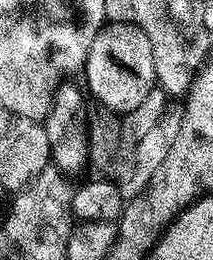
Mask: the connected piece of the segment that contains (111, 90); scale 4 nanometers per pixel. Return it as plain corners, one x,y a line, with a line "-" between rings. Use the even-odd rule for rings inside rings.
114,21
106,24
95,35
95,43
91,43
91,51
87,55
87,63
83,70
84,84
89,84
88,92
93,92
92,100
98,105
124,115
135,111
143,99
157,85
155,75
155,59
151,59
151,39
139,31
139,27

